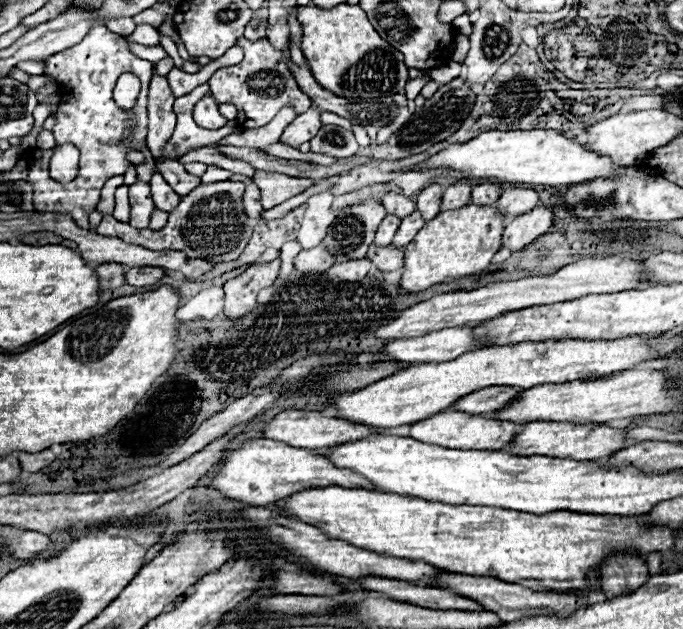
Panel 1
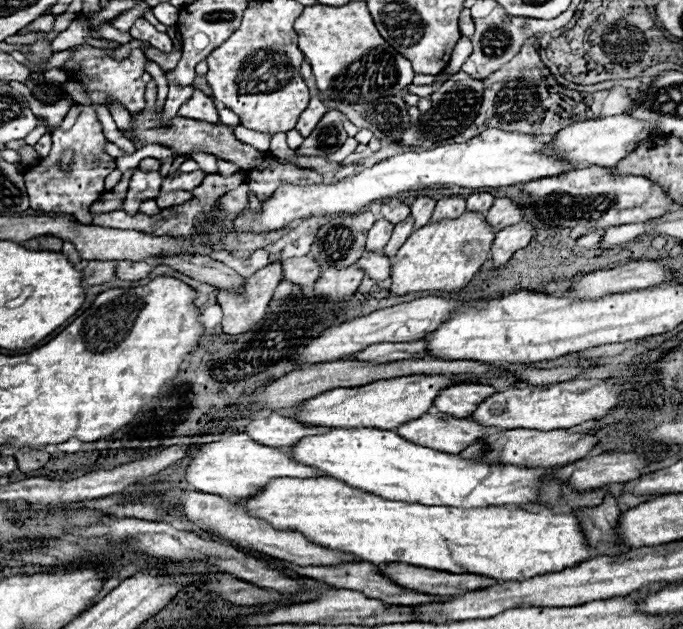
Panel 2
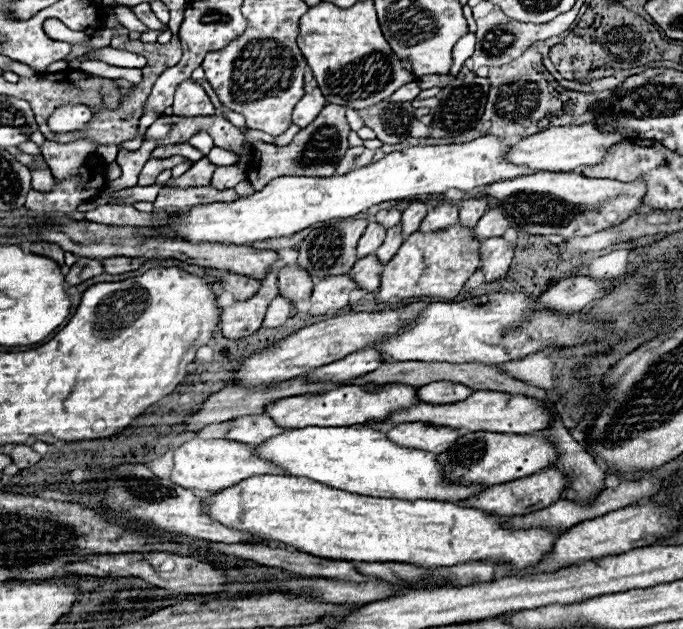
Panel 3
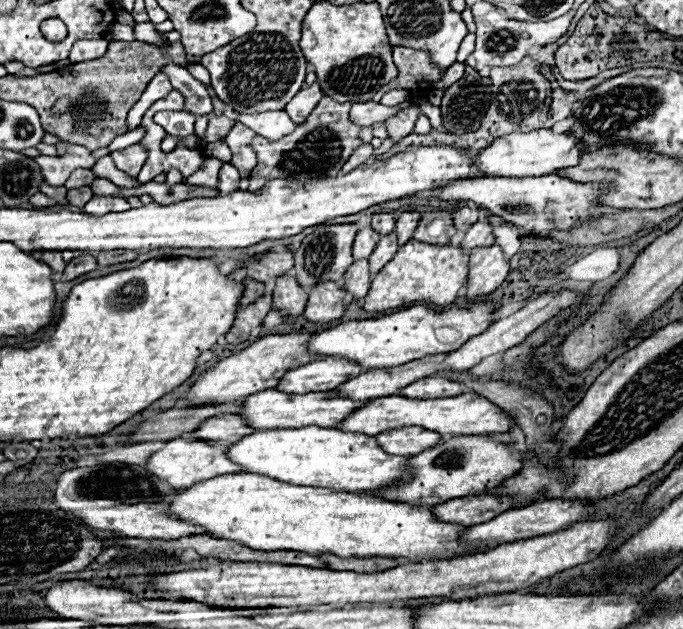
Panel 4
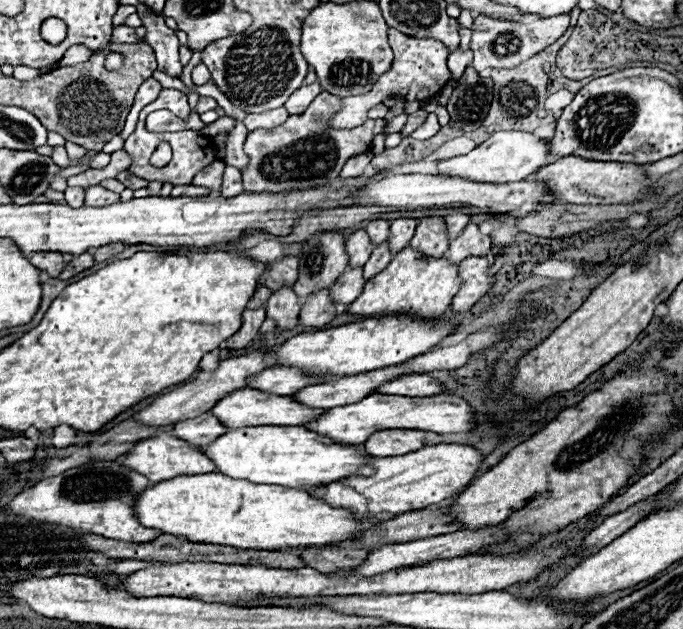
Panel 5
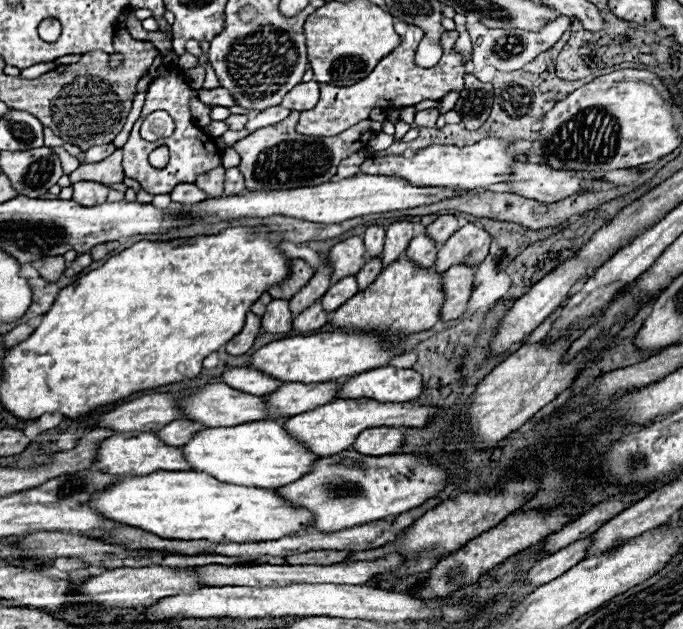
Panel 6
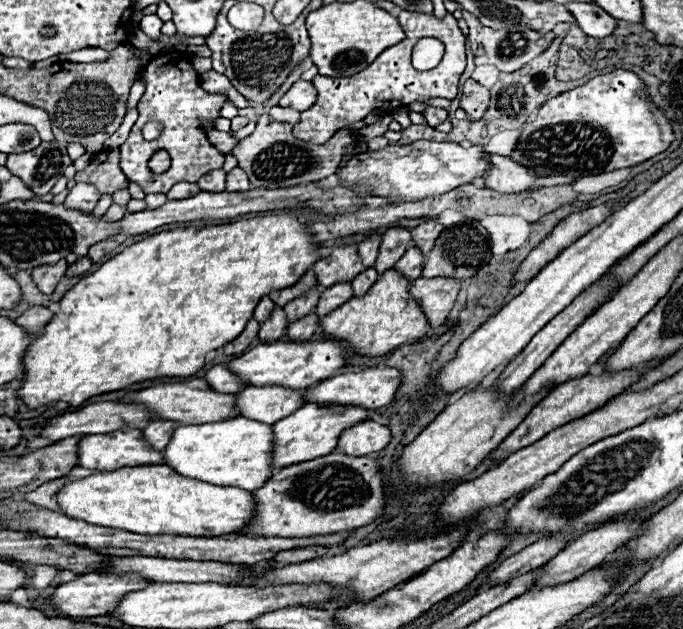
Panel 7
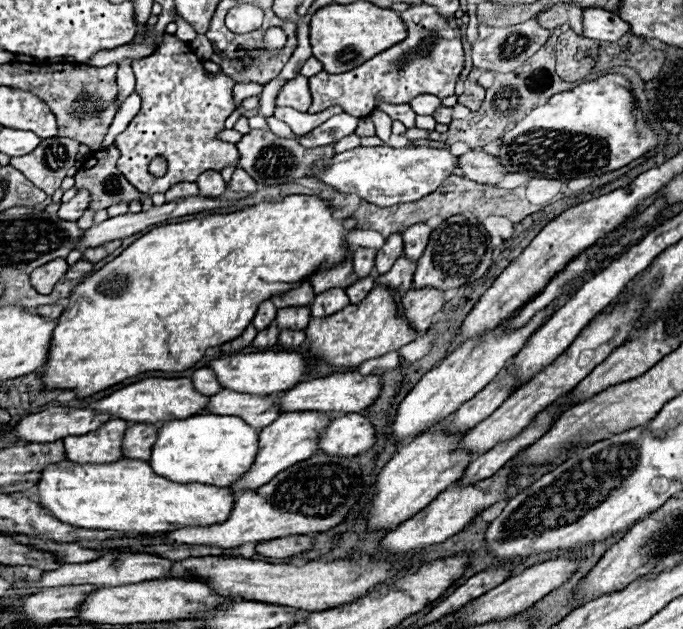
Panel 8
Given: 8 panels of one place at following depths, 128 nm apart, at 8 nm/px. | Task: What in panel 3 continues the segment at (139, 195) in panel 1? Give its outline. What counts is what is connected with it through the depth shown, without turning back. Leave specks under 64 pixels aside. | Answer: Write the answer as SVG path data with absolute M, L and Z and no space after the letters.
M174 156L174 158L164 158L164 160L148 160L146 166L142 168L140 176L138 176L138 186L150 186L156 182L158 174L162 170L168 170L168 168L174 168L178 162L184 162L186 158L182 156Z

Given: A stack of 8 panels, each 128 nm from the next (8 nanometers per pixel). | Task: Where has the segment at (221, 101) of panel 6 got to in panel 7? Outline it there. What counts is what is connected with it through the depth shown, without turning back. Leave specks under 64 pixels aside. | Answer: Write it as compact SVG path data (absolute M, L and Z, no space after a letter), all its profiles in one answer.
M213 69L200 75L200 80L201 87L205 91L209 93L226 94L226 100L234 102L236 108L246 108L246 106L250 106L248 100L244 100L244 96L240 96L240 94L236 92L236 88L232 88L230 80L224 78L224 76L220 76L220 74Z

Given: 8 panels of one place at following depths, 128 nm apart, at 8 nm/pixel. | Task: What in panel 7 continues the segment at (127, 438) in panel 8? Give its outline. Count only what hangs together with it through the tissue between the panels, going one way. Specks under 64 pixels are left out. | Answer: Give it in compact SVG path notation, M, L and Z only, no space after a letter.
M154 420L152 424L148 424L148 428L144 428L144 438L148 440L148 444L152 444L152 448L164 450L168 446L168 442L172 440L172 432L178 426L182 426L182 424L172 422L172 420Z

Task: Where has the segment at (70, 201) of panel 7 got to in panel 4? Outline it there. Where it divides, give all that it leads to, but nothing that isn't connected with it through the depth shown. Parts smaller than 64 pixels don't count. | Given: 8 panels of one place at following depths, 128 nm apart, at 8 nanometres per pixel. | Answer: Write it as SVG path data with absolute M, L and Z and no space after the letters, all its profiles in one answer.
M94 196L82 210L90 216L104 216L108 212L126 212L130 208L126 198L114 198L114 196Z

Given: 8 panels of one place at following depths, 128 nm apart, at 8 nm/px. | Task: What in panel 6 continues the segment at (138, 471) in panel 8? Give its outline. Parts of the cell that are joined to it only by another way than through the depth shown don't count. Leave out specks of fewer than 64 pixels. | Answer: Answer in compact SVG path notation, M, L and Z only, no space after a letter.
M154 472L150 476L128 476L92 498L96 512L142 528L170 540L210 542L268 542L294 536L312 528L312 514L278 496L276 490L248 488L216 480L206 472Z

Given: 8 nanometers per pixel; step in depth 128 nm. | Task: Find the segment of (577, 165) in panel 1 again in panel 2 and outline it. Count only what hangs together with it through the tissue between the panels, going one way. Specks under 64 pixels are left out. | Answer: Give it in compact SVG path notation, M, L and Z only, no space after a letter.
M486 128L482 134L470 138L464 144L448 144L438 146L432 150L422 152L406 152L382 160L380 164L346 178L338 184L312 184L312 186L294 186L284 184L280 186L270 200L262 204L262 212L254 214L252 210L244 210L234 220L236 232L270 232L284 226L296 226L298 222L310 216L326 216L338 212L358 212L372 200L394 196L406 190L420 190L420 188L502 188L502 186L516 186L526 184L540 178L560 176L564 172L576 170L574 164L566 162L560 156L544 154L548 148L546 142L538 142L534 134L522 132L504 132L498 128Z

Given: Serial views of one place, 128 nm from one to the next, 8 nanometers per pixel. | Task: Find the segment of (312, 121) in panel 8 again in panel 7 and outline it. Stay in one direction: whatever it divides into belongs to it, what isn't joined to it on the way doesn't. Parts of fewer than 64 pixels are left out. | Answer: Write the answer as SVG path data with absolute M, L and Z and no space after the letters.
M274 106L268 110L268 116L276 122L288 122L288 124L296 124L300 120L300 112L294 108L282 108L282 106Z

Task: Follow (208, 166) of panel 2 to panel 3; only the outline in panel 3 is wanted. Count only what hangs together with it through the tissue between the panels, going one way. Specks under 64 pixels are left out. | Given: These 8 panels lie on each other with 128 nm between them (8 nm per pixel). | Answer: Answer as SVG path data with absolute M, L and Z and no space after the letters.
M198 132L196 136L192 136L192 140L190 140L190 144L194 146L194 148L198 148L204 156L208 156L208 152L212 150L212 138L206 134L206 132Z

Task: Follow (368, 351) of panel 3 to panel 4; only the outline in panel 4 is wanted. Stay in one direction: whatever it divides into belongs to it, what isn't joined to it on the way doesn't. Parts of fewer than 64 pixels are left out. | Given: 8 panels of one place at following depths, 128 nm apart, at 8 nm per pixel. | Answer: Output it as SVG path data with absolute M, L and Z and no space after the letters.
M324 358L314 360L306 366L288 370L288 374L280 380L276 390L280 392L326 392L336 386L360 376L364 370L352 360L344 358Z

